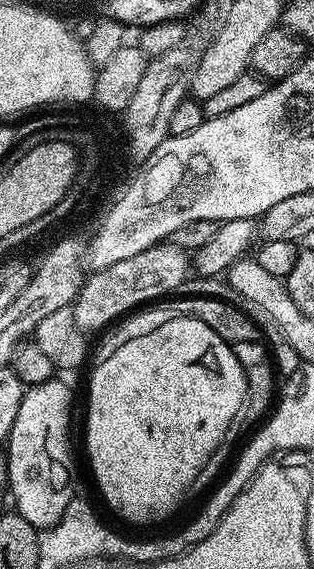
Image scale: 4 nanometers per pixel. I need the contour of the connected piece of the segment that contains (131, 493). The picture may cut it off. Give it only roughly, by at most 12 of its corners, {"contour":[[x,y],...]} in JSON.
{"contour":[[206,323],[130,339],[88,381],[88,465],[164,521],[245,408]]}

